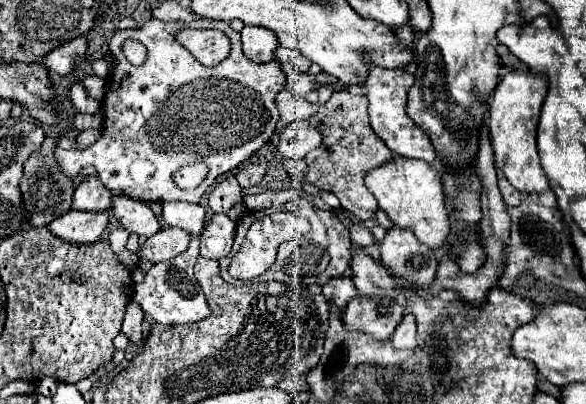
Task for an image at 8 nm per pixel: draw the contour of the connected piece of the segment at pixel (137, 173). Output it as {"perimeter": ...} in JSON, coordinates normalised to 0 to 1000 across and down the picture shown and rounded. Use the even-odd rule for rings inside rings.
{"perimeter":[[[254,47],[241,72],[196,82],[186,121],[196,141],[196,161],[179,215],[179,324],[152,369],[111,374],[97,364],[97,399],[118,438],[131,438],[142,413],[159,408],[172,448],[196,483],[217,483],[247,502],[340,502],[370,438],[408,413],[462,344],[476,300],[469,235],[486,215],[486,176],[473,151],[439,161],[418,146],[411,126],[411,87],[398,77],[387,52],[333,47],[323,57],[282,57]],[[340,67],[377,72],[394,97],[387,151],[377,151],[363,171],[340,161],[336,146],[299,97],[309,72]],[[234,87],[244,87],[244,111],[251,116],[251,151],[241,166],[224,161],[210,136],[210,106],[217,97],[237,97]],[[336,399],[357,408],[360,423],[353,443],[329,473],[305,468],[292,433],[305,413]]]}

